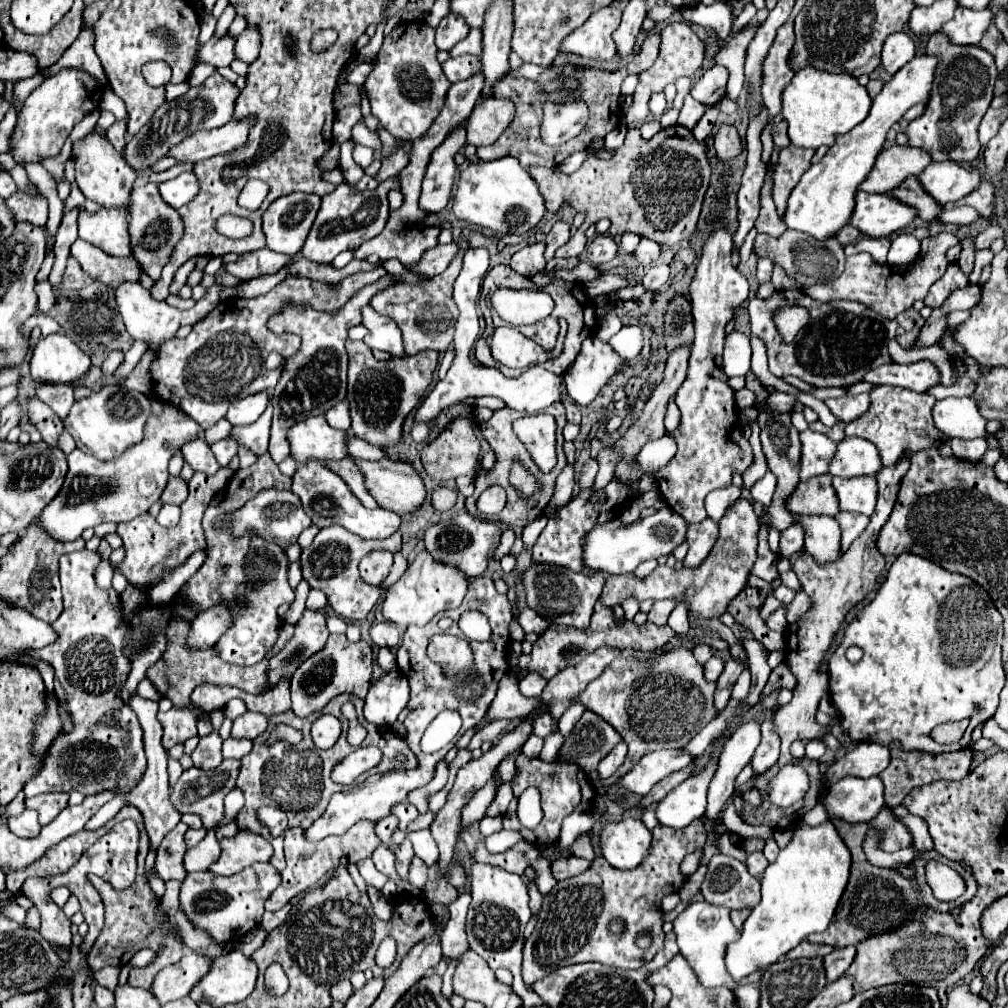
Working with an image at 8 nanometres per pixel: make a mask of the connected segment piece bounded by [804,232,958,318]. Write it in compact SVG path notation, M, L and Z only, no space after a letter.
M938 234L934 238L926 238L920 242L920 254L914 262L906 264L906 266L890 266L890 264L876 264L872 262L872 256L866 252L854 254L846 260L846 268L844 272L830 282L828 286L824 284L816 284L816 286L808 286L804 288L804 294L808 294L810 298L818 300L818 302L834 302L834 300L856 300L862 302L866 306L870 306L874 312L886 316L886 318L896 318L896 314L912 308L912 304L916 300L922 300L928 294L928 288L942 278L942 274L946 272L946 250L950 246L954 246L958 242L958 238L954 234Z

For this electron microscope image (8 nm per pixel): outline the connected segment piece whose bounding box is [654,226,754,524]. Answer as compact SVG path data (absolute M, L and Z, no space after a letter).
M714 228L704 246L702 246L702 256L696 266L694 280L690 284L690 300L692 300L692 316L694 316L694 328L696 328L696 340L692 346L692 356L690 356L690 366L688 366L688 378L676 392L676 406L680 410L680 424L676 430L666 434L676 440L676 454L674 458L660 470L654 472L654 478L658 482L658 490L668 502L668 506L678 512L680 516L686 518L686 522L702 522L708 518L706 508L704 508L704 498L708 492L716 488L726 488L732 482L732 474L744 474L744 470L754 462L752 446L750 442L742 436L742 430L738 426L738 408L734 402L734 390L726 384L726 376L722 372L722 350L724 350L724 328L732 320L736 306L748 300L748 280L732 266L730 262L732 254L732 236L730 232L722 228Z

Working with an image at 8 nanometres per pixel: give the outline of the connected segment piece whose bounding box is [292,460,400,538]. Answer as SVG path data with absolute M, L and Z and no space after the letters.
M310 460L298 466L298 470L292 476L292 492L300 496L306 514L312 518L312 524L316 524L318 528L340 524L360 538L388 538L390 534L394 534L394 530L400 528L398 514L384 510L380 506L374 510L364 508L360 500L350 492L350 488L342 482L342 478L336 472L328 470L328 466L322 460Z

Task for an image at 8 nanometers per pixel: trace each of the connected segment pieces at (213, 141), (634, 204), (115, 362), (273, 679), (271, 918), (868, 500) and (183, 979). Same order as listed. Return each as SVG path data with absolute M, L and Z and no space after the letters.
M246 118L246 122L234 122L230 120L222 128L214 130L198 130L196 134L186 136L180 144L170 146L166 156L174 158L178 164L182 162L200 162L224 152L230 152L242 142L246 142L246 134L254 126L254 118Z
M672 126L660 130L650 140L644 140L638 128L630 128L624 144L610 160L590 156L574 174L562 174L560 170L542 166L530 166L528 172L538 184L548 212L556 212L564 202L570 202L578 212L586 212L586 228L600 218L608 218L610 236L636 232L646 238L656 238L662 246L672 246L672 242L688 240L696 230L708 188L710 164L706 144L698 142L690 130Z
M113 351L102 363L101 369L104 374L112 374L124 360L122 351Z
M304 610L302 618L296 622L294 636L286 642L282 652L268 660L268 688L274 688L282 678L292 678L296 668L308 660L312 654L320 652L328 640L326 614L322 610Z
M286 904L284 908L280 908L280 910L276 910L276 912L266 912L266 914L262 916L260 926L262 926L266 932L272 932L274 928L278 928L278 926L286 920L288 912L290 912L290 904Z
M856 476L856 478L834 478L832 486L838 496L840 510L856 512L870 516L876 506L878 486L872 476Z
M190 952L180 962L162 968L152 982L150 992L160 1004L184 998L190 994L194 982L198 982L198 978L206 974L206 970L210 968L210 962L212 960Z

